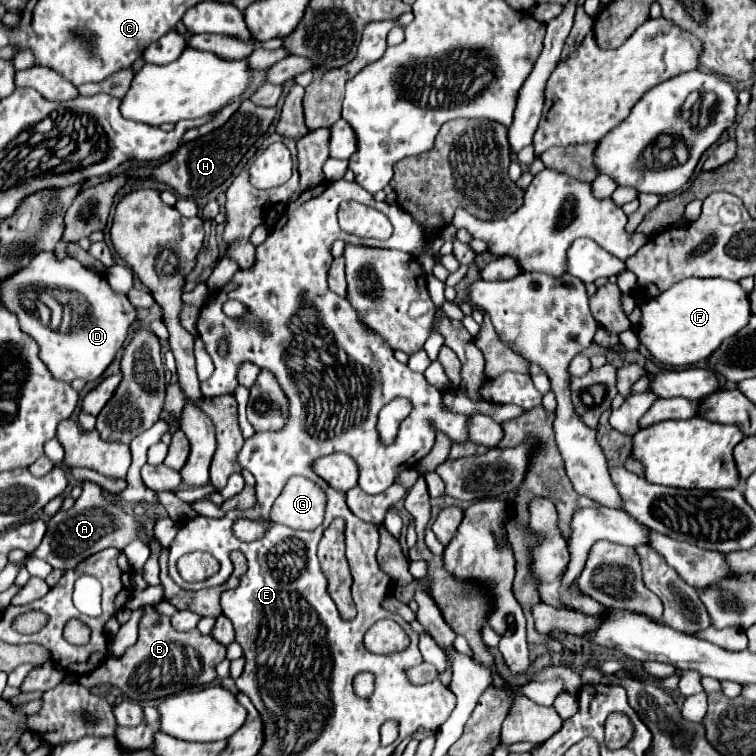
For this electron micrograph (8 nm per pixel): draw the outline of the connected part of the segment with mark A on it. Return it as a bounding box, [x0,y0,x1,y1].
[34,481,142,571]

